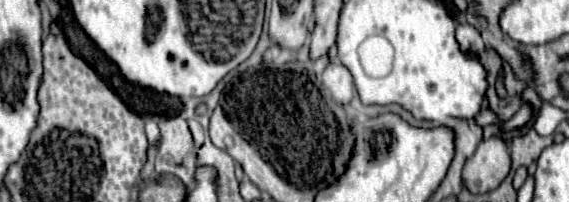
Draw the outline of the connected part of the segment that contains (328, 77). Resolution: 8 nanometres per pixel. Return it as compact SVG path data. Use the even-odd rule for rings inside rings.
M337 61L329 63L327 69L323 71L323 85L339 105L347 105L353 99L353 93L355 93L353 77L349 69L339 65Z

